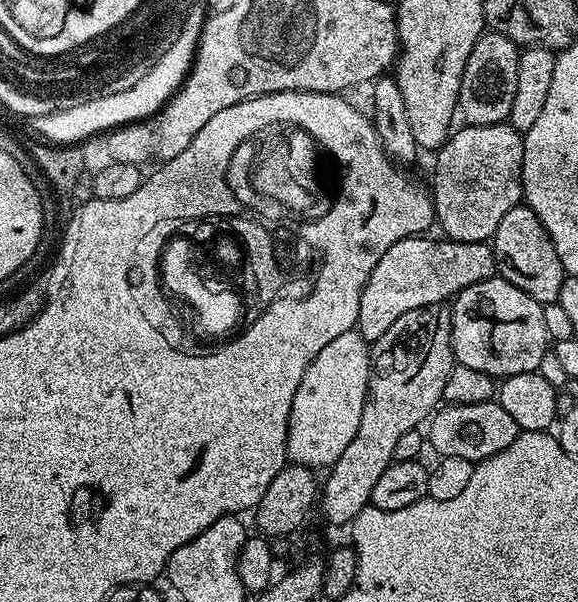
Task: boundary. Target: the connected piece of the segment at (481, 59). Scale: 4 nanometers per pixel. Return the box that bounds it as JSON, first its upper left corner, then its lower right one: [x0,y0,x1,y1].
[458,32,521,126]

